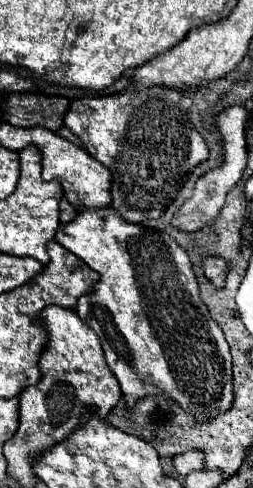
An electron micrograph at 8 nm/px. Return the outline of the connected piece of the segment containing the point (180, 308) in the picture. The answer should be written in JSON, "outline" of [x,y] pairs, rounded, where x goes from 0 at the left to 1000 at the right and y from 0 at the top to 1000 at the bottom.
{"outline":[[[427,422],[427,426],[372,426],[372,430],[316,426],[300,434],[300,443],[269,459],[237,459],[229,463],[221,492],[253,508],[269,508],[277,516],[292,516],[316,533],[332,533],[364,553],[379,553],[395,561],[395,574],[387,574],[387,582],[372,582],[364,598],[308,611],[300,639],[387,684],[387,693],[403,701],[403,713],[411,713],[419,742],[427,742],[435,758],[451,762],[451,770],[466,775],[474,795],[482,795],[482,807],[490,807],[506,832],[530,832],[530,824],[545,816],[577,811],[577,807],[648,807],[648,811],[672,811],[696,824],[711,824],[735,840],[767,844],[775,857],[838,857],[846,848],[870,848],[877,840],[901,840],[909,836],[909,824],[917,824],[917,742],[909,742],[901,701],[893,701],[877,676],[862,672],[862,664],[830,652],[814,623],[783,607],[783,582],[775,582],[775,570],[767,570],[767,557],[759,557],[759,541],[751,541],[751,529],[743,529],[735,512],[719,512],[680,484],[664,484],[656,475],[625,475],[625,471],[601,471],[601,467],[585,471],[569,463],[514,459],[514,455],[466,447],[466,439],[451,439],[451,430]]]}

